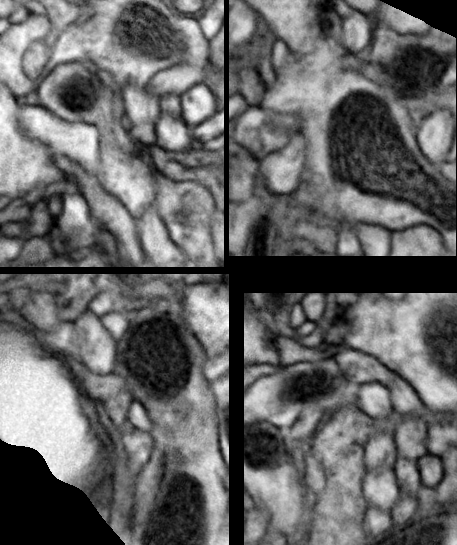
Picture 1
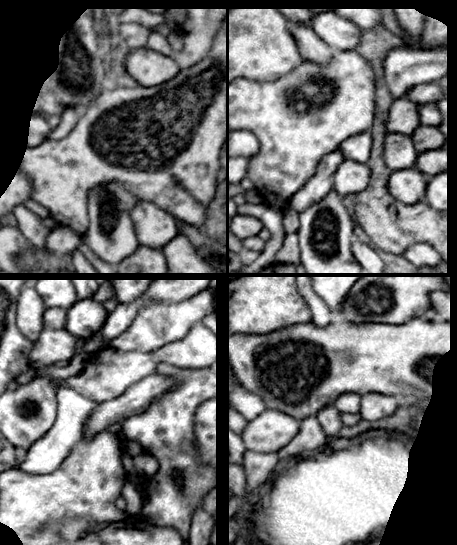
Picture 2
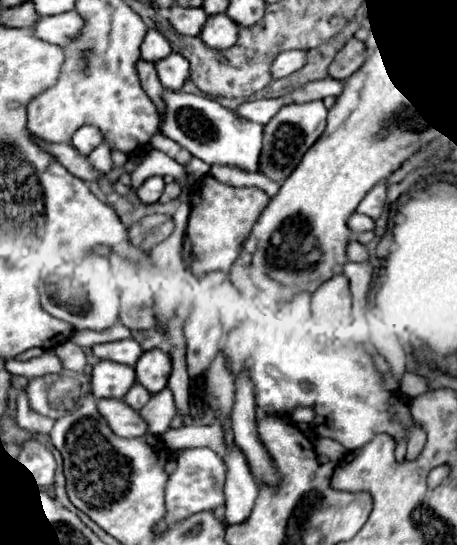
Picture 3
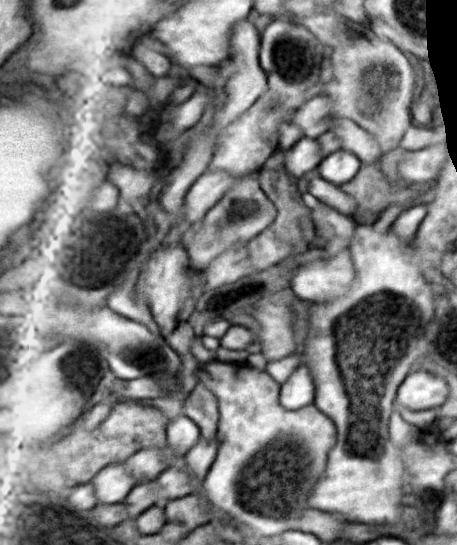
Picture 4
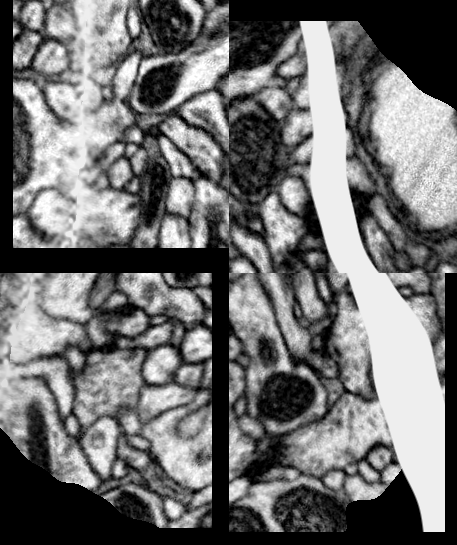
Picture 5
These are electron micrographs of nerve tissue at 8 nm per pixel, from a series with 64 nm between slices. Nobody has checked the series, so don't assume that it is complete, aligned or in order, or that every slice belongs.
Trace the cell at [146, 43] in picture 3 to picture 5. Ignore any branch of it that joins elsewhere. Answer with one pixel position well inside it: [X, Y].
[62, 98]

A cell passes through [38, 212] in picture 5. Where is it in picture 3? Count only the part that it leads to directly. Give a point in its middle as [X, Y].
[85, 138]

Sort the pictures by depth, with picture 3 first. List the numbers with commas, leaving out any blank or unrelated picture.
3, 2, 1, 4, 5

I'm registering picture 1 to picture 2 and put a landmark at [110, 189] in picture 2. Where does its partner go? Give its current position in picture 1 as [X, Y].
[308, 122]

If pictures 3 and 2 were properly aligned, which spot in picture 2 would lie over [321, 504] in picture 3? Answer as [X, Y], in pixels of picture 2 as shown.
[84, 531]

